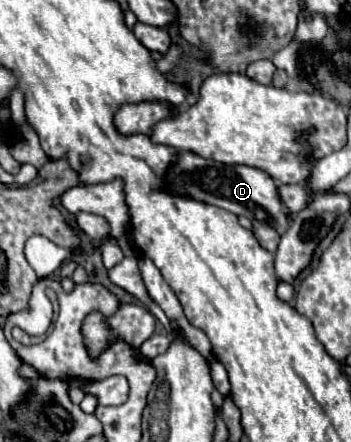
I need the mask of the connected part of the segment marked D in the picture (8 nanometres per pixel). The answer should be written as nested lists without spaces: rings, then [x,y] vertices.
[[[183,151],[177,157],[177,163],[169,169],[167,175],[169,189],[177,195],[189,195],[193,199],[201,199],[205,203],[213,203],[221,209],[227,209],[237,215],[245,215],[253,223],[253,233],[263,249],[275,251],[281,235],[291,225],[291,211],[279,197],[279,189],[271,175],[257,167],[249,165],[223,165],[213,159],[203,159],[197,153]]]

